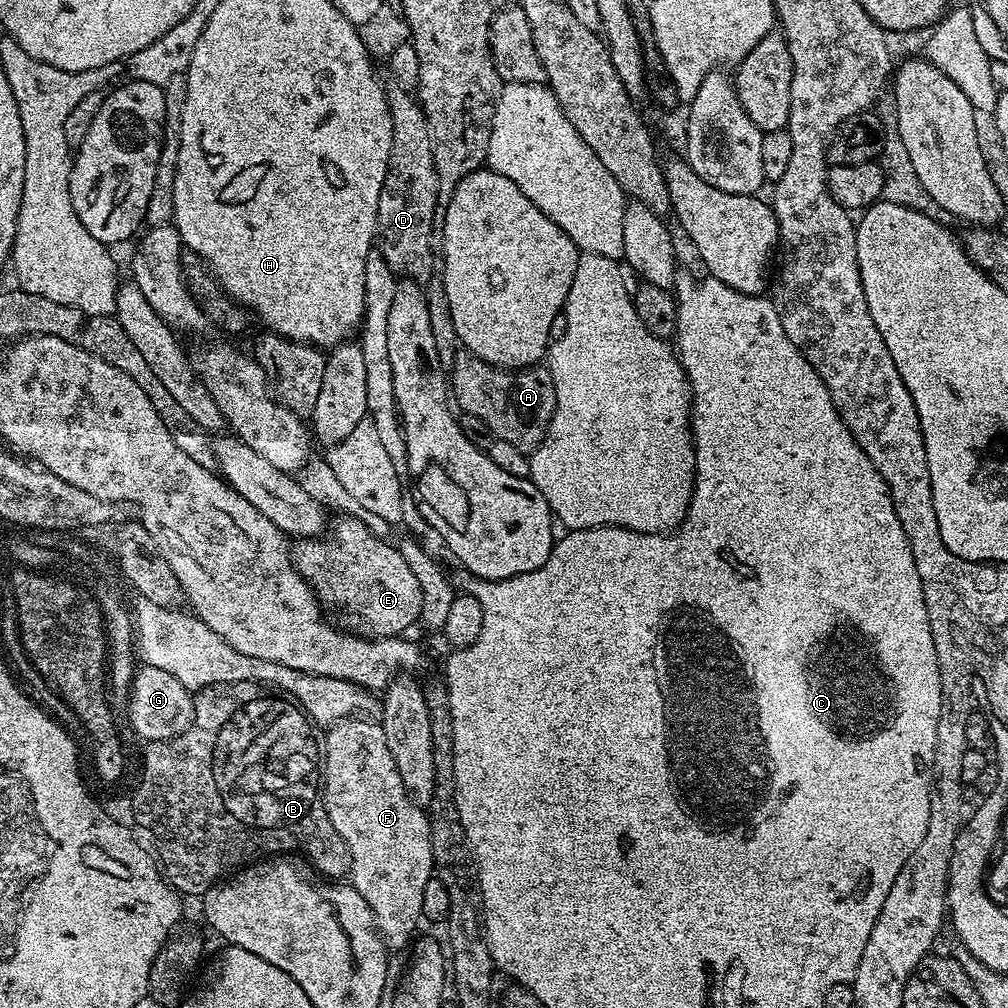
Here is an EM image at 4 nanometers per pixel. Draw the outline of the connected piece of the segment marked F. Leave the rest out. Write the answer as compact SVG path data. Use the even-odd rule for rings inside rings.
M337 720L327 732L328 737L325 735L322 740L324 809L334 830L338 830L350 850L350 883L362 898L366 898L366 906L370 906L385 945L392 950L404 943L405 947L417 931L416 923L421 923L422 894L426 891L426 882L434 876L429 813L409 796L402 774L398 774L398 766L394 766L390 746L386 746L386 734L382 734L382 726L377 721Z

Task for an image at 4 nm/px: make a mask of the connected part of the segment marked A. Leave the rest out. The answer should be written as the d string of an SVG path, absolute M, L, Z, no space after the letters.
M463 350L457 351L455 360L450 364L450 392L458 408L458 403L460 403L459 411L461 413L474 418L482 418L482 422L486 422L486 426L490 426L495 439L510 442L510 446L518 446L518 450L529 454L546 438L550 418L554 414L556 405L554 378L549 374L547 367L533 366L515 370L495 368L493 364L482 362L482 358Z

